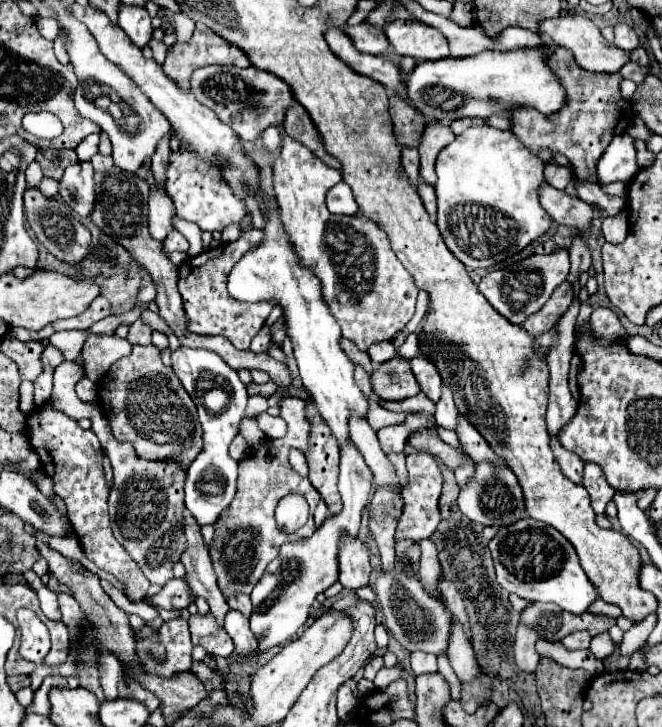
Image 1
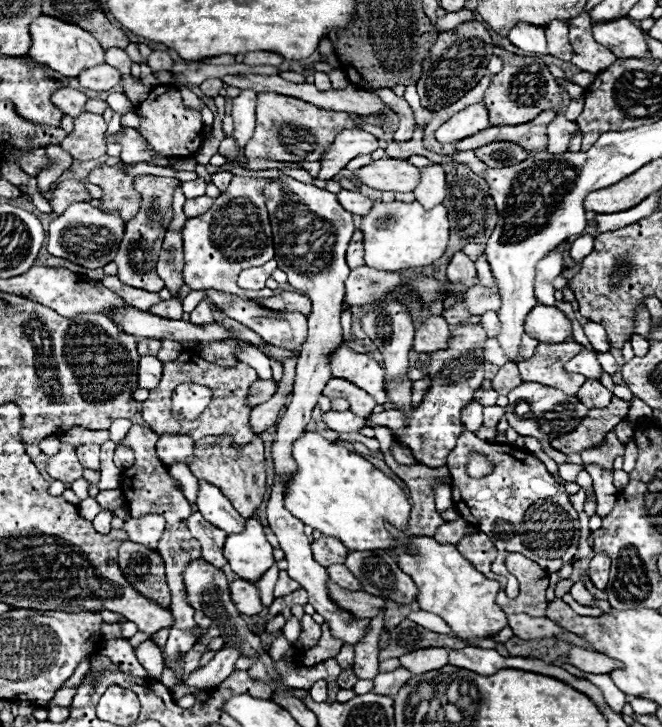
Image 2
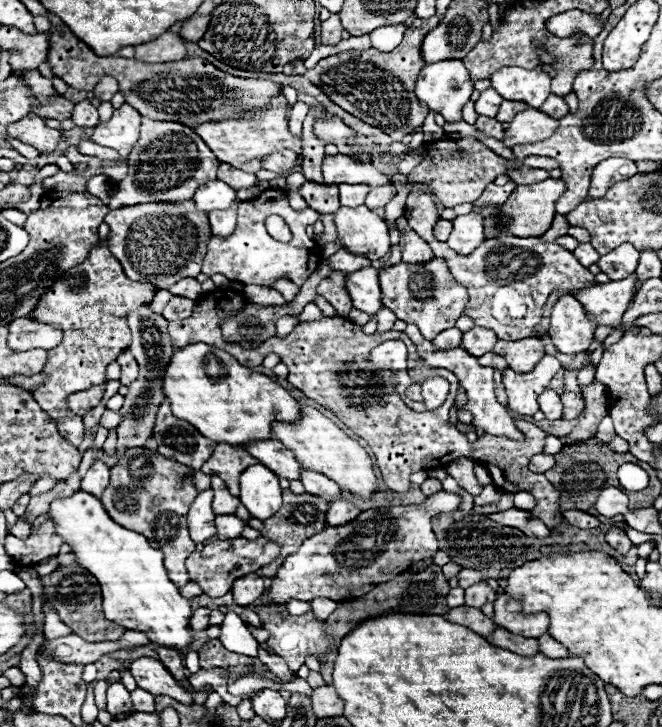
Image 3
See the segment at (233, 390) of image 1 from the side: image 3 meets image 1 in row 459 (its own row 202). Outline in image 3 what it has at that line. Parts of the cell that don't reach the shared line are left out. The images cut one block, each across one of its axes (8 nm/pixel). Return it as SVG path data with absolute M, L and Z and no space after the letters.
M210 180L210 182L202 184L194 194L196 206L200 210L206 210L206 212L224 210L234 200L236 200L236 190L232 190L228 184L220 182L220 180Z

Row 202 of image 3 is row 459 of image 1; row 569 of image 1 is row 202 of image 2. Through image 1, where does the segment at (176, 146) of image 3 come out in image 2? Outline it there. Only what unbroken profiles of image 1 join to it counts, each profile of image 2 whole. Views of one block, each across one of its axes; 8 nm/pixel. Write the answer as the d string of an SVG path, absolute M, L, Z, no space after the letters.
M152 174L134 178L134 188L142 196L140 210L134 218L130 218L126 222L124 238L122 238L116 258L114 258L114 262L118 266L116 276L120 278L122 284L142 288L148 292L160 292L164 288L164 282L156 274L156 262L158 262L158 254L162 250L166 226L172 220L172 194L174 194L176 184L178 184L178 180L174 180L174 178L162 178L162 176L152 176Z

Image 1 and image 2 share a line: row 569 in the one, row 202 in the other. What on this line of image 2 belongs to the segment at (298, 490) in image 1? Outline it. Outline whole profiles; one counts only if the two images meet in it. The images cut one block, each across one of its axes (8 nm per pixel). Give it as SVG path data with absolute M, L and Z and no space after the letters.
M234 176L228 190L214 200L214 206L206 214L186 220L182 228L184 282L192 290L216 286L216 290L228 290L228 294L240 294L246 298L270 298L274 294L270 288L246 290L236 284L240 270L246 270L248 266L262 266L274 258L272 230L262 194L264 186L270 182L270 178Z

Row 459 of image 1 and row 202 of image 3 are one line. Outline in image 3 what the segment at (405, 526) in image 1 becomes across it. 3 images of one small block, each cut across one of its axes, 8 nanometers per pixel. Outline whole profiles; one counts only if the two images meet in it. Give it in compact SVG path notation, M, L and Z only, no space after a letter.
M412 188L406 202L404 212L412 230L416 230L434 250L436 256L446 258L452 276L468 288L470 302L464 310L476 326L486 326L496 332L502 340L516 340L516 338L530 338L540 336L534 334L534 326L542 318L542 306L546 298L554 290L584 290L594 286L594 274L588 268L580 266L574 254L562 248L556 242L540 242L540 236L496 236L484 240L472 254L460 256L454 254L444 242L438 242L432 234L432 226L440 220L436 210L436 202L430 192Z

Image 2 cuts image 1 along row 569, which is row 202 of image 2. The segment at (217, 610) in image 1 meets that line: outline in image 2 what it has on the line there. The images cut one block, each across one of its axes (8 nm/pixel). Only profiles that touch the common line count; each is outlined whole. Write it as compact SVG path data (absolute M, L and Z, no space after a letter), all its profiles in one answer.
M200 196L200 198L188 198L184 204L184 214L186 218L196 218L200 214L204 214L204 210L208 210L208 206L212 206L214 198L210 196Z

